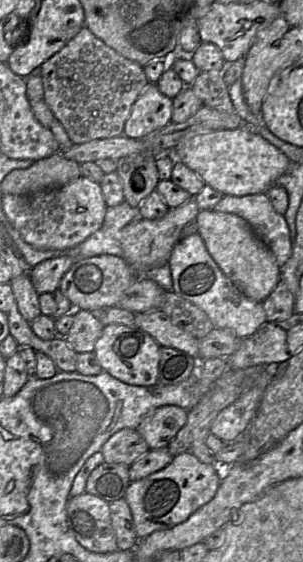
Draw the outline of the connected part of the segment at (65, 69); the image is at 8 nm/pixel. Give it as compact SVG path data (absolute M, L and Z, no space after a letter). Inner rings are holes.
M85 26L40 67L43 101L74 144L122 135L133 104L149 84L143 66L118 54Z

